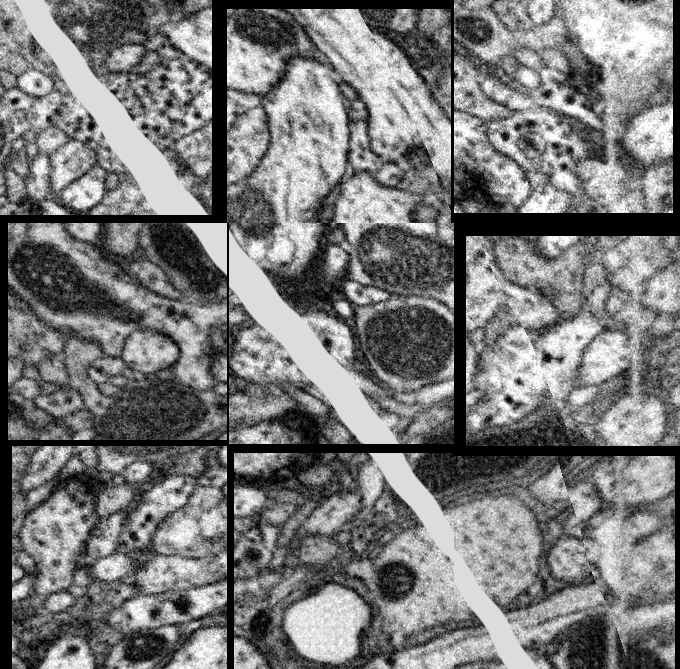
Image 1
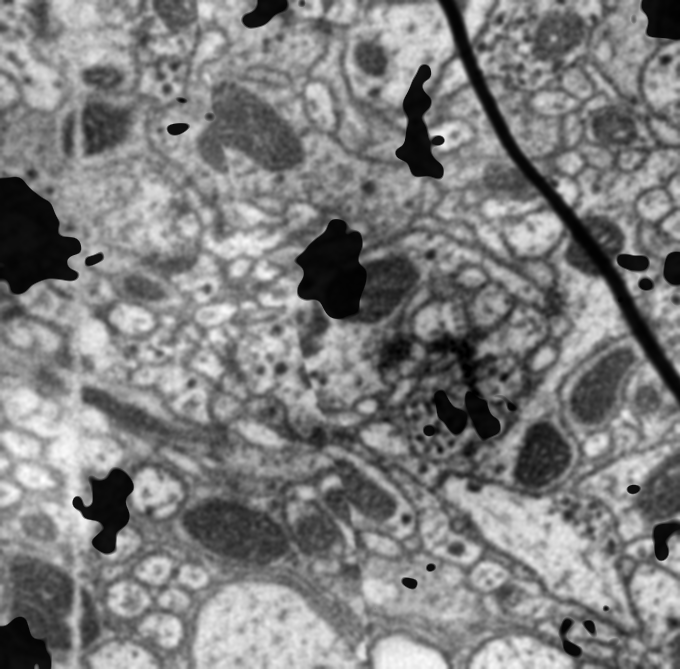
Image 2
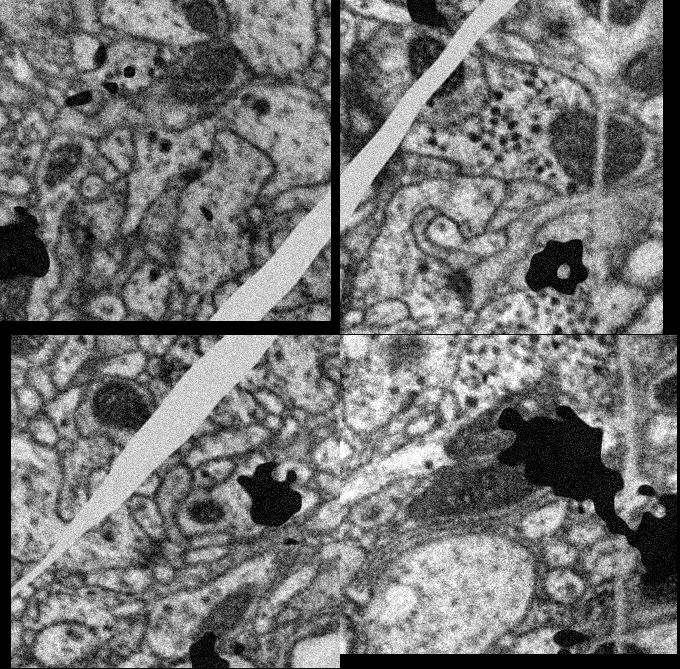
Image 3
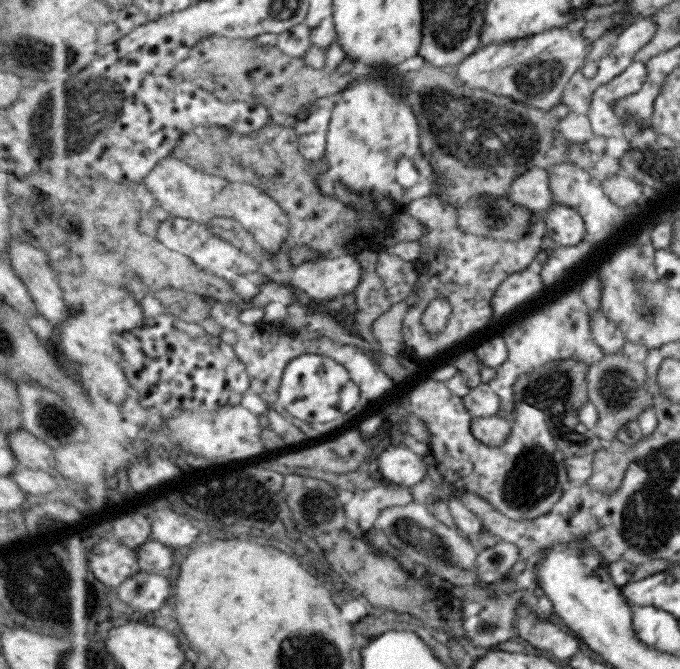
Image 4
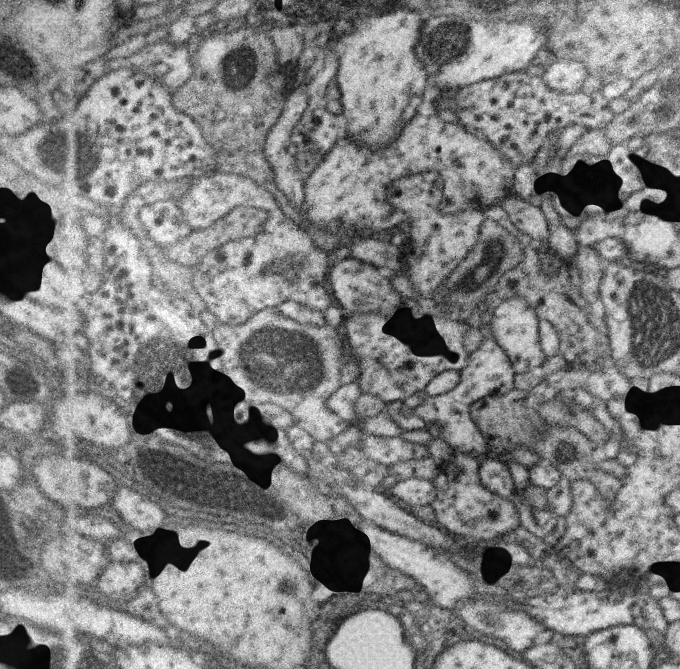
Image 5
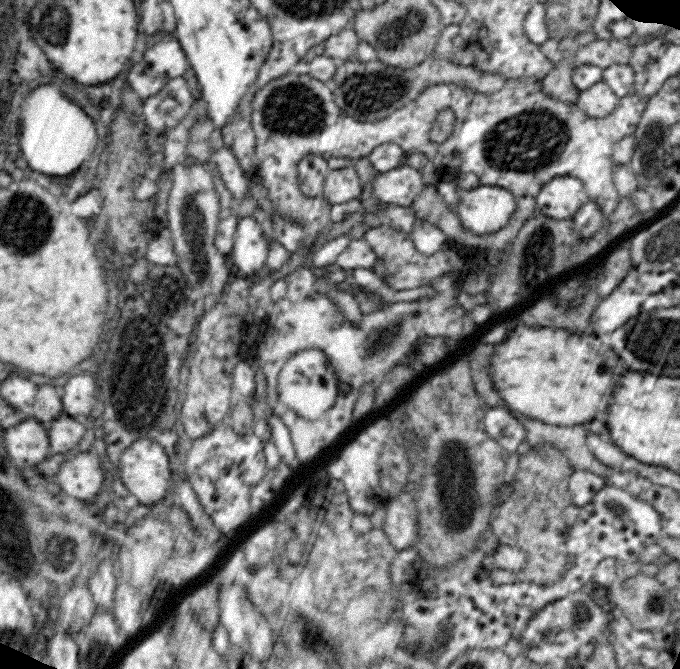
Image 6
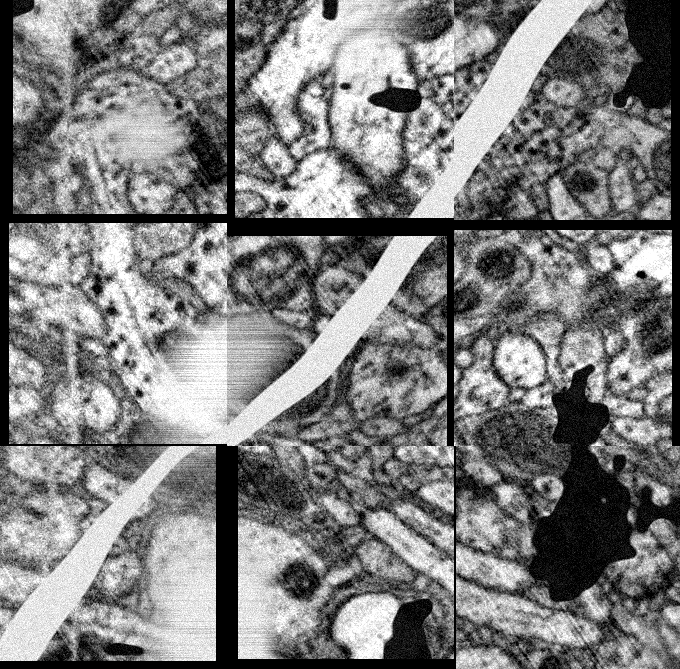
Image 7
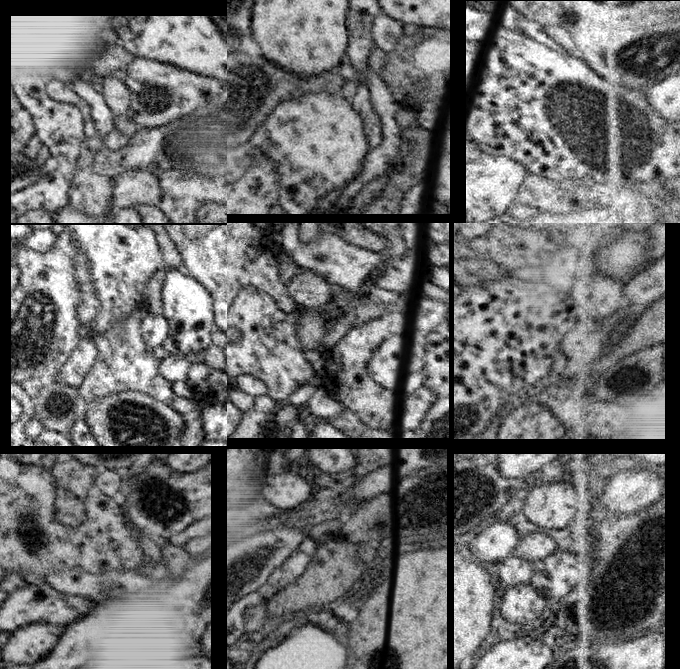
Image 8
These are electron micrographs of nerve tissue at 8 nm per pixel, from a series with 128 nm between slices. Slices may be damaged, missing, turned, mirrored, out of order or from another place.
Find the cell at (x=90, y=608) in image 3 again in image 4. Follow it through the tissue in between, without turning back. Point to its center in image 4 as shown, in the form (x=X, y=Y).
(x=662, y=591)

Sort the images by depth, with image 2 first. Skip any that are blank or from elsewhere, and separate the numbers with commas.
2, 6, 4, 8, 3, 5, 7, 1

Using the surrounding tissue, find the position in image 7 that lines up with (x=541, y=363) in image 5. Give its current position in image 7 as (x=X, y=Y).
(x=541, y=377)

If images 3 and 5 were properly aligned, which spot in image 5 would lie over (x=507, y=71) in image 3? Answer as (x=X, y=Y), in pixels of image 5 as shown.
(x=164, y=64)

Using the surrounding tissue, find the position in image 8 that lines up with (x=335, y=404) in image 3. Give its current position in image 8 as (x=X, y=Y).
(x=326, y=389)

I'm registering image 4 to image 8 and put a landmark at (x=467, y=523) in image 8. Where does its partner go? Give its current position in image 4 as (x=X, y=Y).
(x=188, y=501)

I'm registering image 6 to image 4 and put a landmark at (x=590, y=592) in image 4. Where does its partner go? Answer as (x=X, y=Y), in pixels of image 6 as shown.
(x=212, y=14)

